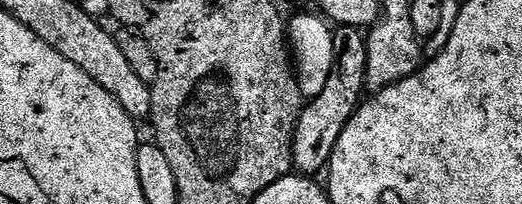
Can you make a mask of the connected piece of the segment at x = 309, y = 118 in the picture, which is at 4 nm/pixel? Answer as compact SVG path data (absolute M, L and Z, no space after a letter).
M337 26L332 33L334 41L334 69L330 69L330 77L318 97L307 100L298 117L296 132L293 134L292 166L299 174L316 177L327 168L330 157L334 153L334 145L338 145L338 137L342 137L342 129L350 121L366 95L368 78L368 40L365 32L359 27Z

